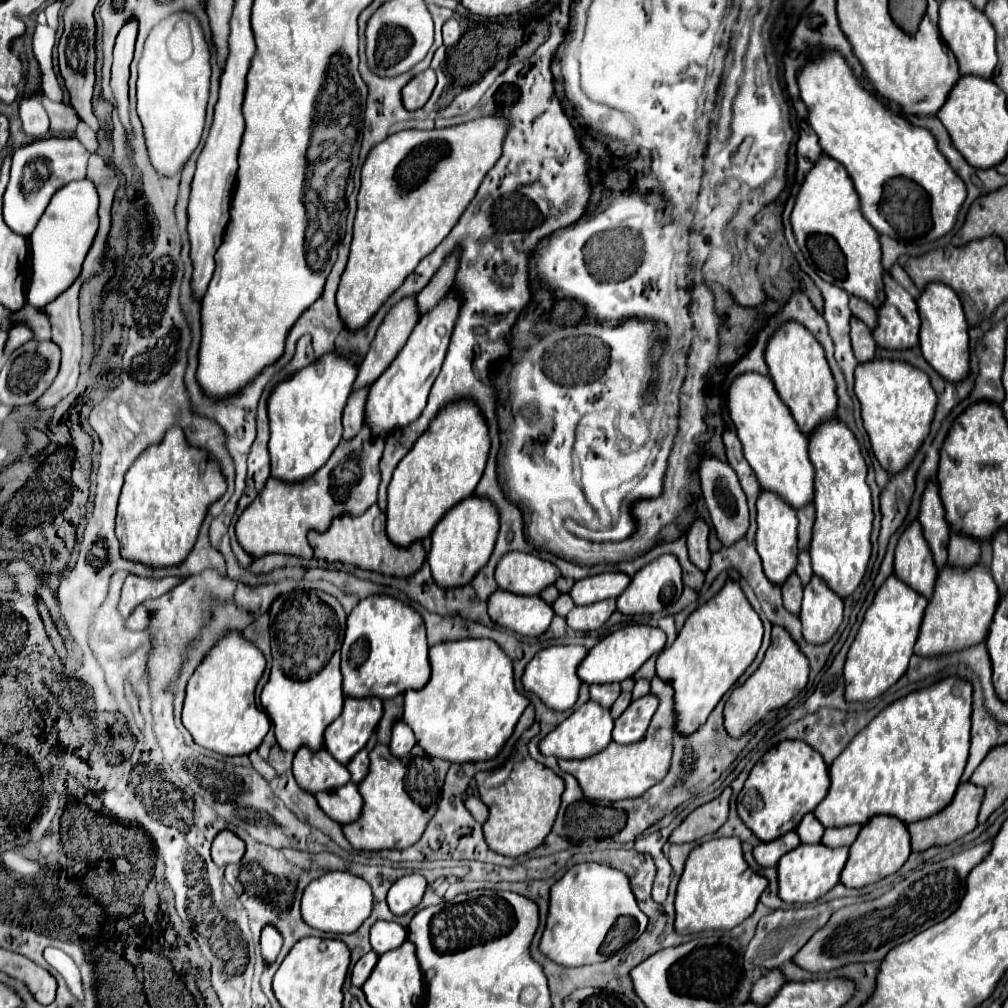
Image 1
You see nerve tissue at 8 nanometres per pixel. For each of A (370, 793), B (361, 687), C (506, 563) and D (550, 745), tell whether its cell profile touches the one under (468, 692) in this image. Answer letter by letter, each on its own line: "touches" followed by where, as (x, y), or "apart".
A: touches (443, 759)
B: touches (429, 675)
C: apart
D: apart

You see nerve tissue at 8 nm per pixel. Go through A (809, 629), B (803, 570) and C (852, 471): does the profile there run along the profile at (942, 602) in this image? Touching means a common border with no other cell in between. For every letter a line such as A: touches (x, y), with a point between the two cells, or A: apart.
A: apart
B: apart
C: apart

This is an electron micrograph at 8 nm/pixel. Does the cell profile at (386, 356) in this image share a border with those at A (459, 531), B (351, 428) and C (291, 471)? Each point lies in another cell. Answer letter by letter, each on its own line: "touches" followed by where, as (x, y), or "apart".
A: apart
B: touches (362, 386)
C: touches (356, 376)

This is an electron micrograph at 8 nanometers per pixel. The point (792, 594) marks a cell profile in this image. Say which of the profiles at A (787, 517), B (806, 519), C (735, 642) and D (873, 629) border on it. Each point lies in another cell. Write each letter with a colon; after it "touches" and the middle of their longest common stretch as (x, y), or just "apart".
A: touches (787, 577)
B: apart
C: apart
D: apart

